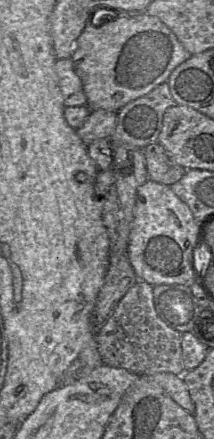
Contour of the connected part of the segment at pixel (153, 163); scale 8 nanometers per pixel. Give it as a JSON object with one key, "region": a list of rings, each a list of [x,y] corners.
{"region":[[[158,142],[146,146],[143,153],[148,180],[170,186],[185,174],[185,168],[175,164]]]}

